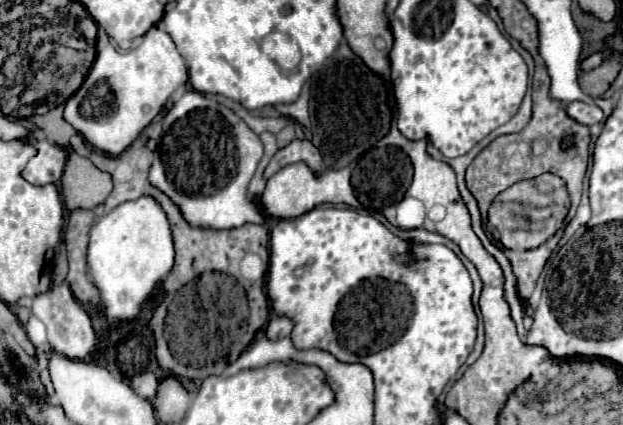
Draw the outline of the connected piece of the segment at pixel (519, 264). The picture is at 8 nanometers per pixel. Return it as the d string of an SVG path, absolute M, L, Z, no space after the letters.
M549 239L547 243L533 247L533 249L525 249L525 251L507 251L511 263L513 263L513 273L517 277L517 291L521 299L529 299L533 293L533 287L537 283L537 277L543 271L545 261L549 259L551 251L555 247L555 241Z

